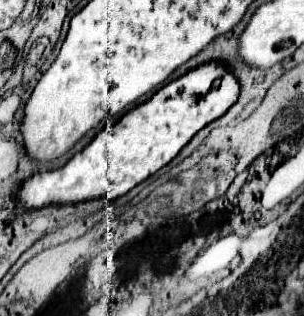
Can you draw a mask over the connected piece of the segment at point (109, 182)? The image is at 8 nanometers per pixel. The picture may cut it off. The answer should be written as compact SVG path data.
M222 63L200 65L158 89L148 101L128 111L120 121L100 131L90 145L76 153L62 169L30 177L16 195L22 209L80 203L102 195L120 197L168 165L180 149L210 121L218 119L238 99L240 85Z

